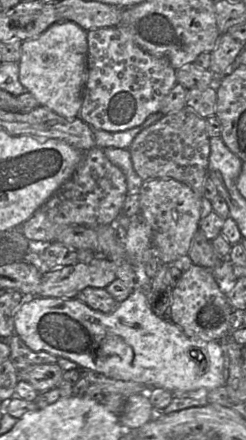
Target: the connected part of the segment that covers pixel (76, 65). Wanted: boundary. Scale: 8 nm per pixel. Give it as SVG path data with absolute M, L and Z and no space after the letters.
M71 21L55 23L38 37L23 41L19 81L25 90L35 97L39 106L46 107L64 118L75 119L79 116L87 81L87 55L87 31Z

